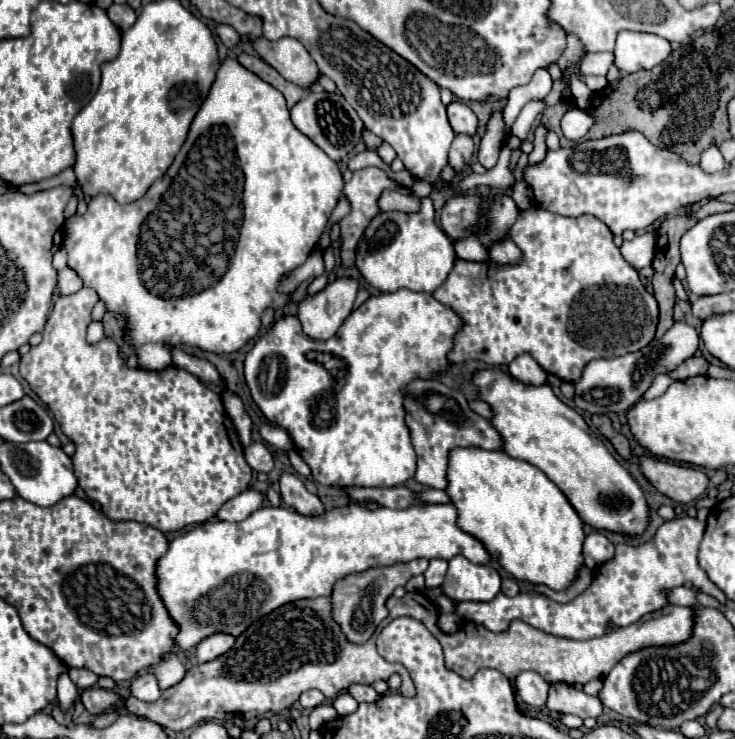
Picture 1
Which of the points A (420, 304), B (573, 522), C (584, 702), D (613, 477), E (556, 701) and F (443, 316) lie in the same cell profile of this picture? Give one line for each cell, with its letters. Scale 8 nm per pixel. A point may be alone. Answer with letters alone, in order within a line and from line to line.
A F
B
C E
D

